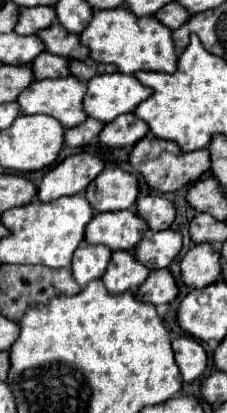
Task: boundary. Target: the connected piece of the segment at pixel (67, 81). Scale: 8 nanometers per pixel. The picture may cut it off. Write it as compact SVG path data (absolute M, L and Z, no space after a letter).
M70 75L64 79L34 81L20 93L18 103L24 115L44 113L58 119L64 127L76 127L88 117L82 103L84 95L86 83Z

